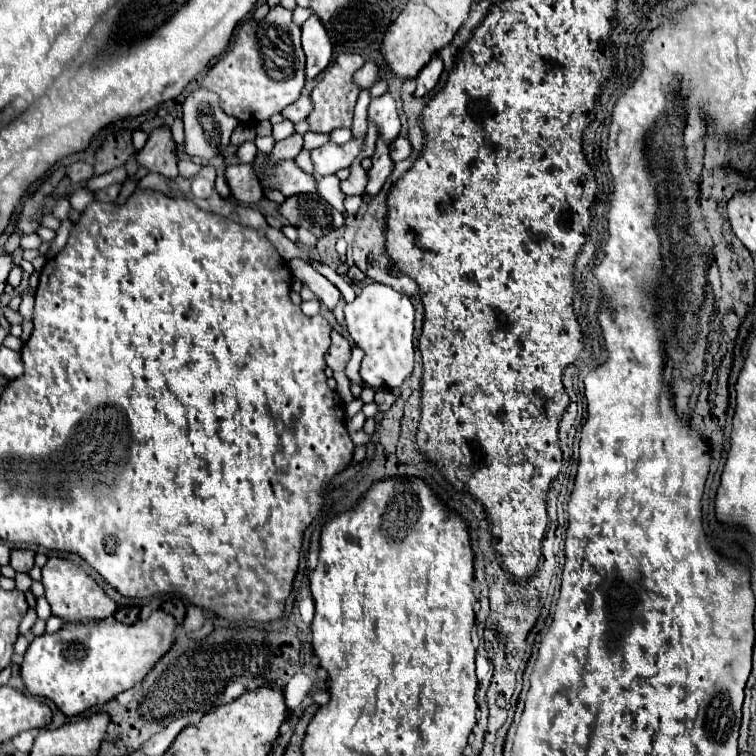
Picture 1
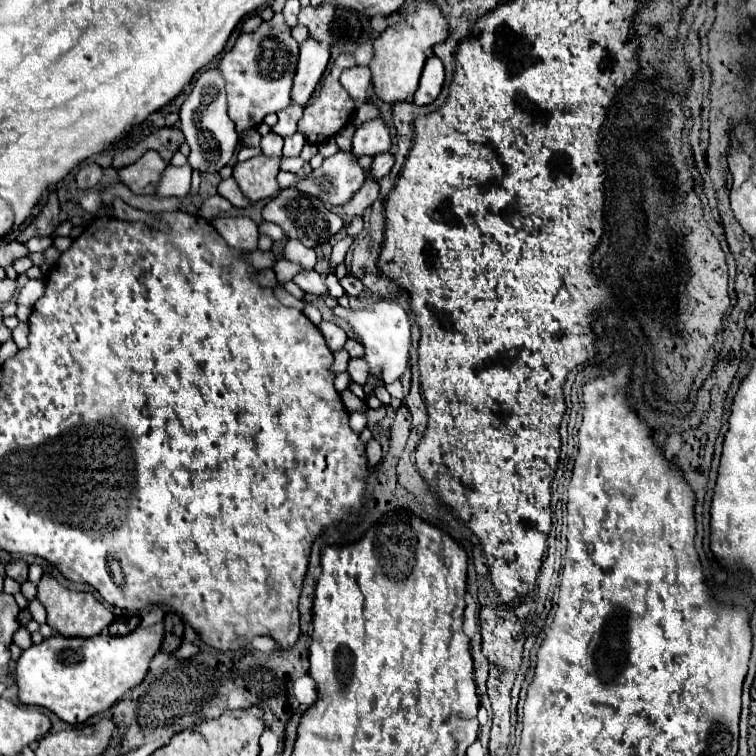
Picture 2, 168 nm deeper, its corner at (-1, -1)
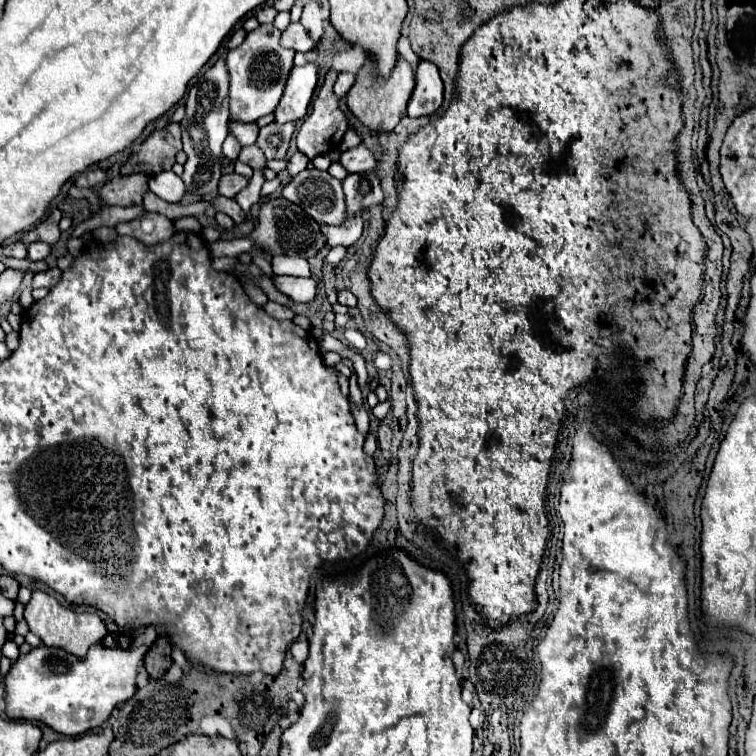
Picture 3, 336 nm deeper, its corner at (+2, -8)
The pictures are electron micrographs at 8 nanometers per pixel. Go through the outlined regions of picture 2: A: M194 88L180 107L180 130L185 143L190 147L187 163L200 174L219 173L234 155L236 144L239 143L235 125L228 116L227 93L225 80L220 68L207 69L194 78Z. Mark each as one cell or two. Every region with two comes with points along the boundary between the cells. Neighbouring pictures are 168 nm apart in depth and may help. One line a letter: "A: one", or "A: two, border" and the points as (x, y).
A: one

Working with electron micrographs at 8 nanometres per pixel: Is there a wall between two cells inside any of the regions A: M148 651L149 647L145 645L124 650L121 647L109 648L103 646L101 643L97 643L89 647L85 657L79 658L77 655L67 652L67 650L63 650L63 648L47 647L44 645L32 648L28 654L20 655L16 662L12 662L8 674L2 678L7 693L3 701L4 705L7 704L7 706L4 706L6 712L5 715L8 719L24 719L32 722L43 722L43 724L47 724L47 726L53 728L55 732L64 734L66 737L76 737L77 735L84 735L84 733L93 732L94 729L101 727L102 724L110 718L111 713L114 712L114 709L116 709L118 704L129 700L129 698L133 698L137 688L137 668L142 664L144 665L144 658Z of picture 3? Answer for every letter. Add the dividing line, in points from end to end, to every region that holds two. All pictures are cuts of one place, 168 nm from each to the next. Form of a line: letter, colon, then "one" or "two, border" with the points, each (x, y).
A: one

